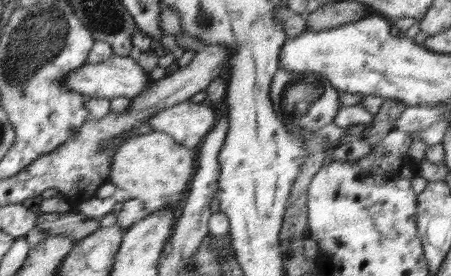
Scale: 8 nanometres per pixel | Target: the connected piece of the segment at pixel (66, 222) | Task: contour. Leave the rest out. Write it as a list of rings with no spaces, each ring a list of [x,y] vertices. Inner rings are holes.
[[[72,209],[61,213],[38,212],[37,228],[47,234],[71,236],[74,241],[79,242],[99,230],[100,225],[96,219],[86,217],[86,215]]]

